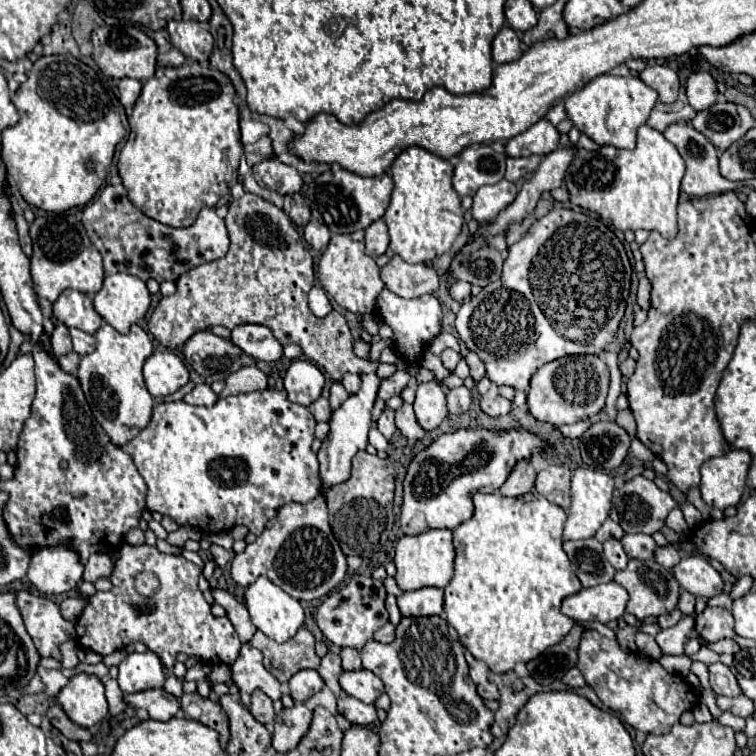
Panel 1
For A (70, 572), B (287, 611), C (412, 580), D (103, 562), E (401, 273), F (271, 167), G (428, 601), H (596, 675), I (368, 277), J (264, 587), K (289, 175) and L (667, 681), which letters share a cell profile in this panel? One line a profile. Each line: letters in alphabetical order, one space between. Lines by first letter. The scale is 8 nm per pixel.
A
B J
C
D
E
F K
G
H L
I

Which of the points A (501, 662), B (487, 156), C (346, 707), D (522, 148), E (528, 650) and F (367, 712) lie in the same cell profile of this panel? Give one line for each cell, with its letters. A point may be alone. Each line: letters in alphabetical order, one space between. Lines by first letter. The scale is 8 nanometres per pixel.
A E
B
C F
D

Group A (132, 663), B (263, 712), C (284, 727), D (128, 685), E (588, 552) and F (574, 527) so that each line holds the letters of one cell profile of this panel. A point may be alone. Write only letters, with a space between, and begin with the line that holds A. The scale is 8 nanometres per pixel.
A D
B
C
E
F

